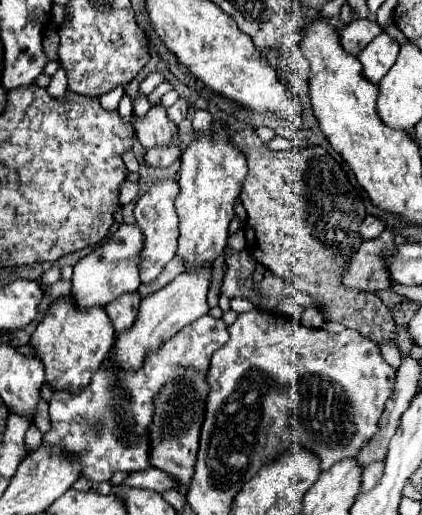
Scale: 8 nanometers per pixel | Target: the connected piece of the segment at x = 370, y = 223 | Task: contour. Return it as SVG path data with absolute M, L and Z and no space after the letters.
M368 215L368 217L362 221L362 225L360 225L358 231L360 231L358 235L362 235L362 241L370 241L370 239L376 239L376 237L384 231L384 223L382 223L380 219Z

